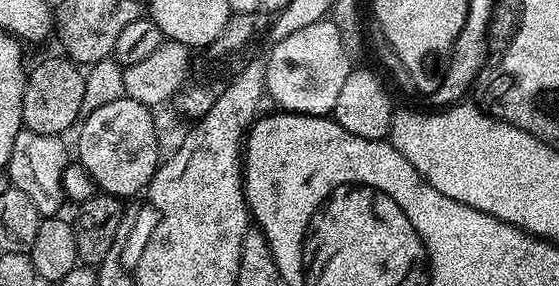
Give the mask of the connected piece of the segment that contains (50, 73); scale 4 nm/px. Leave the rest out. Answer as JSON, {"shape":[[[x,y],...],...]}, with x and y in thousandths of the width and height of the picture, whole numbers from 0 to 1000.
{"shape":[[[120,199],[79,206],[48,252],[39,325],[41,441],[61,465],[113,476],[145,413],[152,252]]]}

